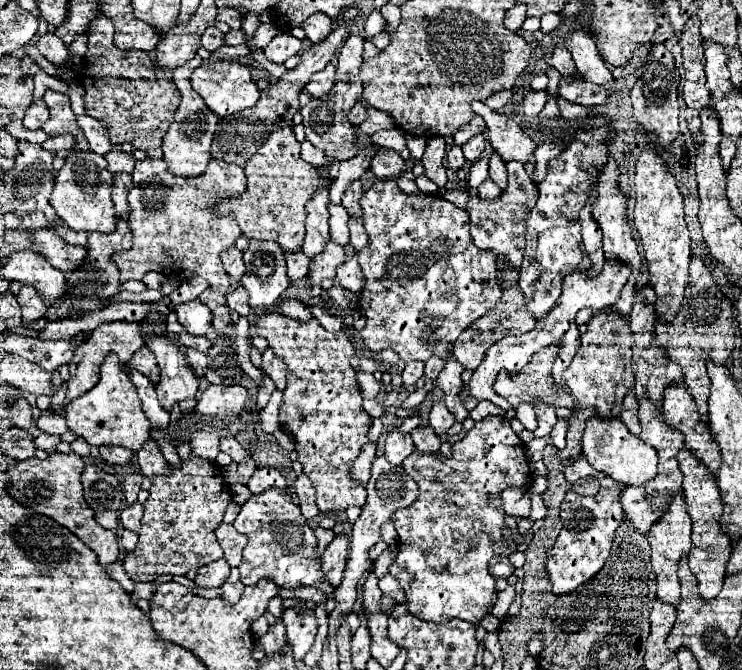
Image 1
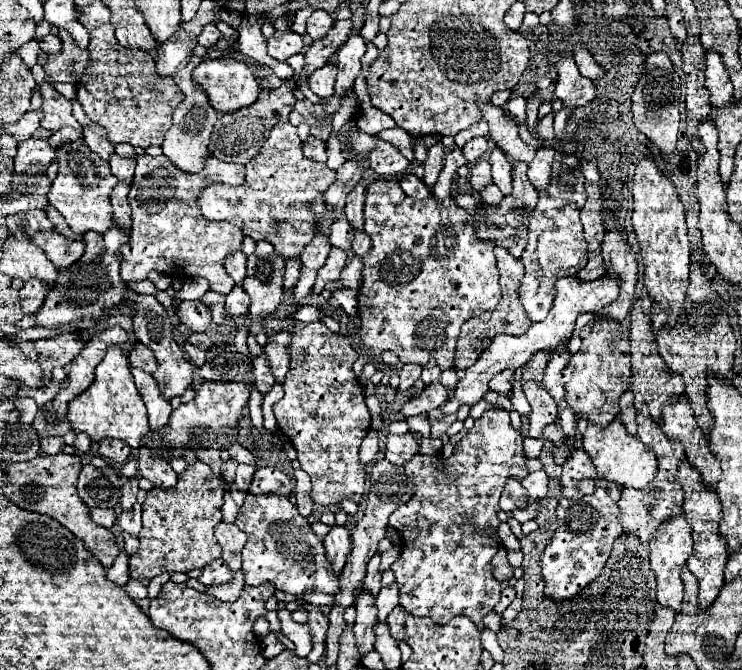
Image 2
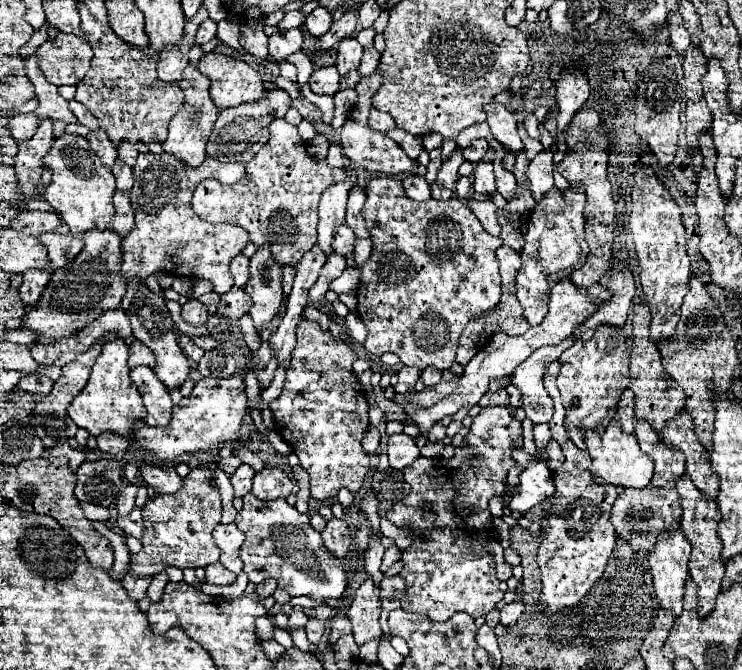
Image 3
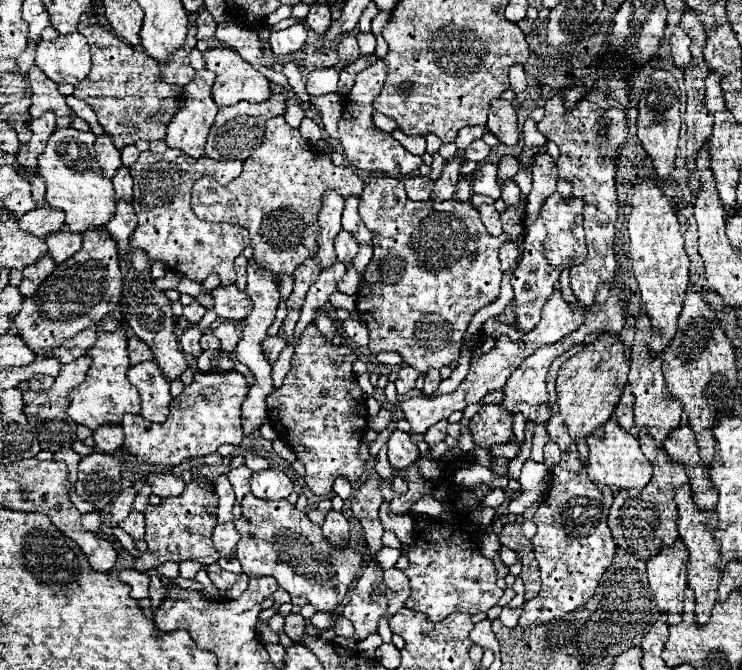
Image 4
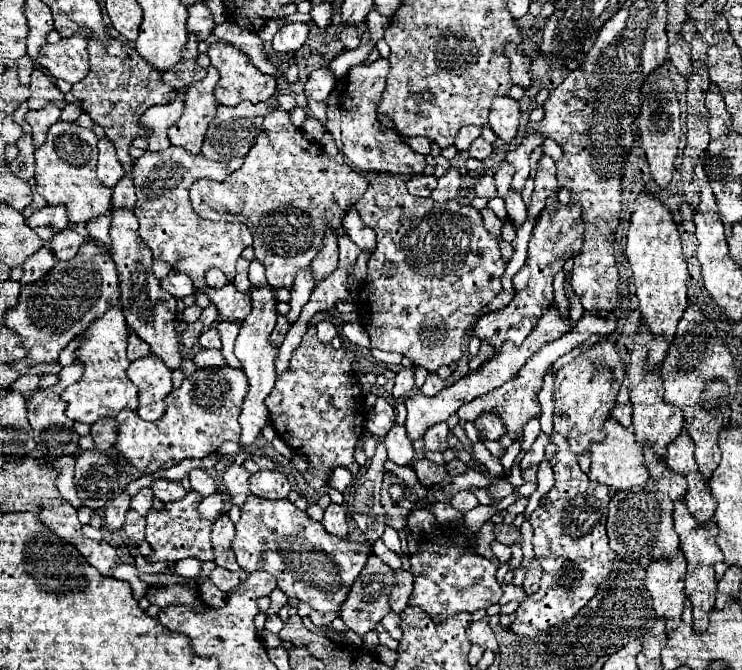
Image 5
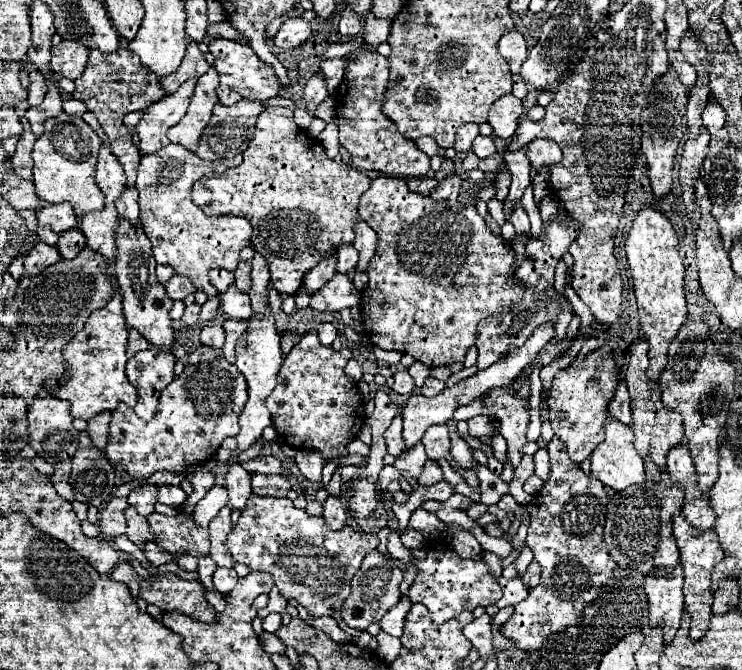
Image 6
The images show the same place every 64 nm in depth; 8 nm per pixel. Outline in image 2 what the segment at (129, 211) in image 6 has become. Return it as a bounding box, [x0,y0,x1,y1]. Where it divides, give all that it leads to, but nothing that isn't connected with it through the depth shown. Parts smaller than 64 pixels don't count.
[108,152,136,182]

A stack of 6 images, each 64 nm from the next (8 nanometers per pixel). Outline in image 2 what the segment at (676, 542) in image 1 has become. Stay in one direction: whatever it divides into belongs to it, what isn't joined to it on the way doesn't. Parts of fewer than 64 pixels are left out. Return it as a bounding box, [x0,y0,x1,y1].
[650,514,692,612]

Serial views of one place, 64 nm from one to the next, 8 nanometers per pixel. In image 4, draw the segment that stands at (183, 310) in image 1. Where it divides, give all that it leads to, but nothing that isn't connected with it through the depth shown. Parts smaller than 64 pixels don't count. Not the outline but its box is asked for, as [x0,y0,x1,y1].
[184,300,206,324]

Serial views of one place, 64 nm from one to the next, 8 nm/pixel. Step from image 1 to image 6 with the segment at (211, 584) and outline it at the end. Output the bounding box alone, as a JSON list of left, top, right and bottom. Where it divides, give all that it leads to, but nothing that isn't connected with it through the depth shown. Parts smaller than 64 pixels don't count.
[212,568,238,594]

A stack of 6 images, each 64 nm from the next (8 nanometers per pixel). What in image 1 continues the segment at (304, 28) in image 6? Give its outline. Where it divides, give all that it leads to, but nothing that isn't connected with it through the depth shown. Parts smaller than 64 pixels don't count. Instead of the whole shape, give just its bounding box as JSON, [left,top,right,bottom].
[264,32,302,64]

